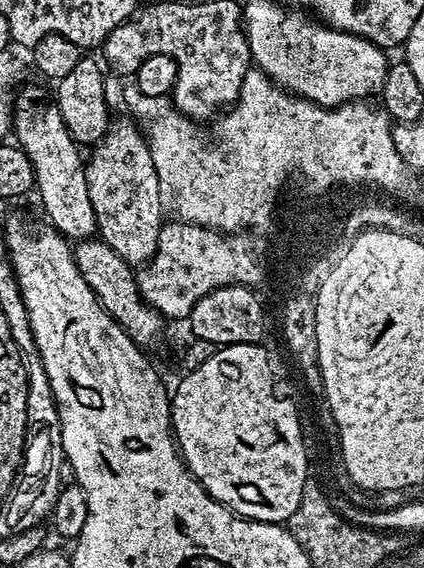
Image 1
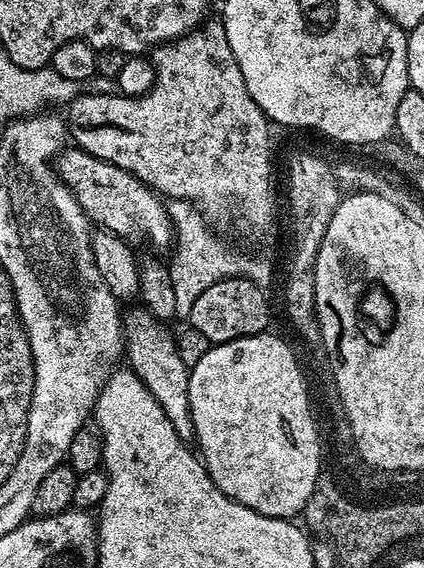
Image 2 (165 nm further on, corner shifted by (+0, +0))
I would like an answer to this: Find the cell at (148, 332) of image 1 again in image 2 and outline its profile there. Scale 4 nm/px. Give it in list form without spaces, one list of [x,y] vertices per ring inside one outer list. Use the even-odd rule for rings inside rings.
[[[137,306],[123,313],[122,323],[124,325],[124,352],[127,367],[133,374],[154,394],[158,406],[162,406],[166,418],[170,418],[170,426],[178,433],[178,438],[185,442],[195,441],[196,427],[192,421],[190,410],[190,382],[188,381],[189,369],[182,362],[179,354],[177,337],[171,332],[165,321],[159,320],[151,315],[147,308]]]

